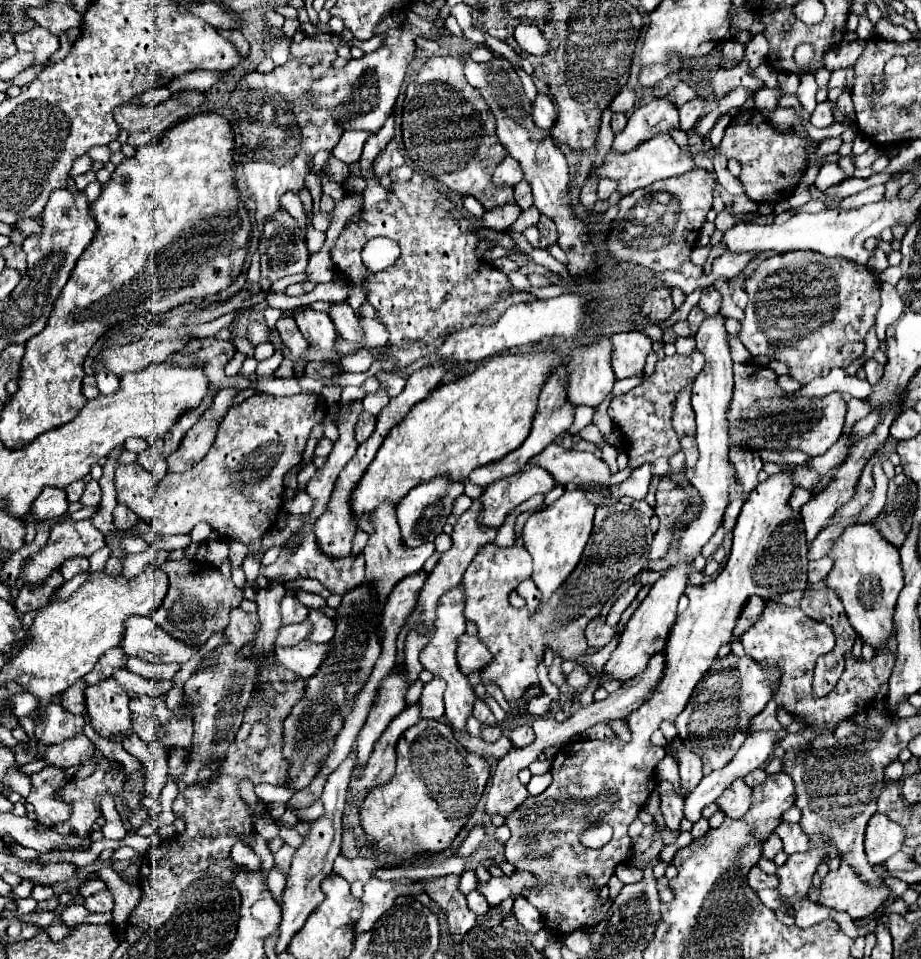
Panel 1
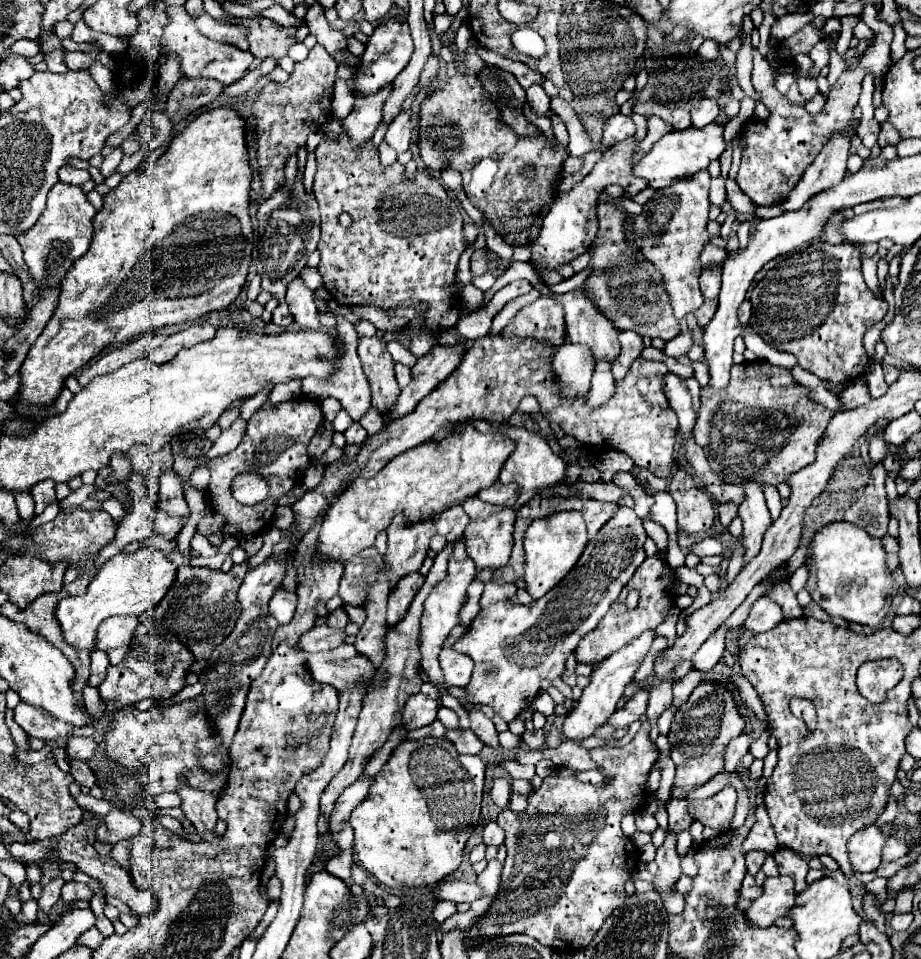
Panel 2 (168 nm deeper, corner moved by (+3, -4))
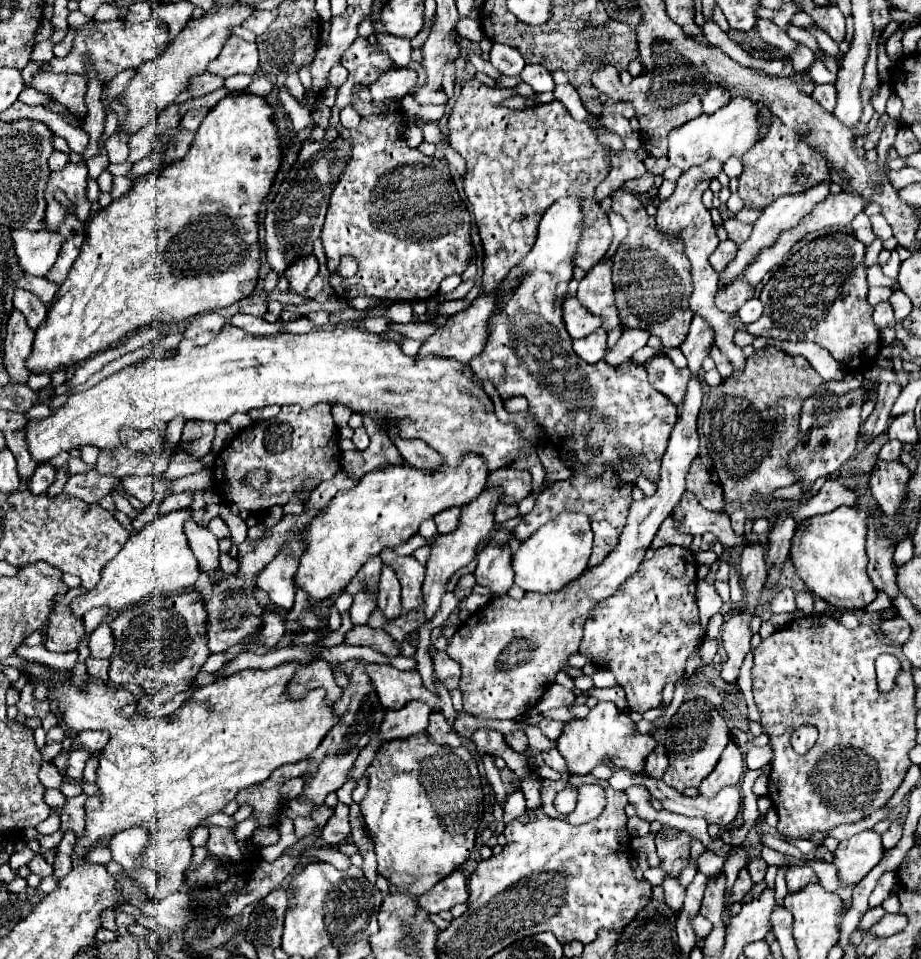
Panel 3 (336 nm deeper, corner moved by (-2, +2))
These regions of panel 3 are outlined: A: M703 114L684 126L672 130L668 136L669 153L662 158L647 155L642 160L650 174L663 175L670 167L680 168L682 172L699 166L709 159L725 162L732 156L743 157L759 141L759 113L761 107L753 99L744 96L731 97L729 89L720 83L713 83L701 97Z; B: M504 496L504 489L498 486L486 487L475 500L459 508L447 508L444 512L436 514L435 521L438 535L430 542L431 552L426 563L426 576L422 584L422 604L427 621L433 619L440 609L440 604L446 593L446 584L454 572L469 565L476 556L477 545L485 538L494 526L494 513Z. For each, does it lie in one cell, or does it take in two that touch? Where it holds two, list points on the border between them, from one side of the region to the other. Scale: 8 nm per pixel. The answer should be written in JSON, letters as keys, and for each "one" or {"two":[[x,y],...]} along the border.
{"A":{"two":[[732,97],[729,103],[712,113],[703,113]]},"B":{"two":[[460,509],[456,528],[447,533],[438,534]]}}

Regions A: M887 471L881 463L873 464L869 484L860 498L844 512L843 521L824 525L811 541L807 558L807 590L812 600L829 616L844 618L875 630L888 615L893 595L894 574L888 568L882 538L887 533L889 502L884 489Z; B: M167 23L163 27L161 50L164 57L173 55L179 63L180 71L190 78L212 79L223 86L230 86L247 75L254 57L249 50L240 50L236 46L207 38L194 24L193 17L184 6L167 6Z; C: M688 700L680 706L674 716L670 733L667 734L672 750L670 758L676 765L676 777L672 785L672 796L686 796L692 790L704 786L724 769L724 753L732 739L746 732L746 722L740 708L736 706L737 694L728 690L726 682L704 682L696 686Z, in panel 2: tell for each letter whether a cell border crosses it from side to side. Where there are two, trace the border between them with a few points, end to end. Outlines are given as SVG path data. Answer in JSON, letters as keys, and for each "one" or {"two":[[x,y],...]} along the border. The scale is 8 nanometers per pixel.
{"A":{"two":[[842,521],[862,527],[873,537],[881,539]]},"B":"one","C":"one"}

